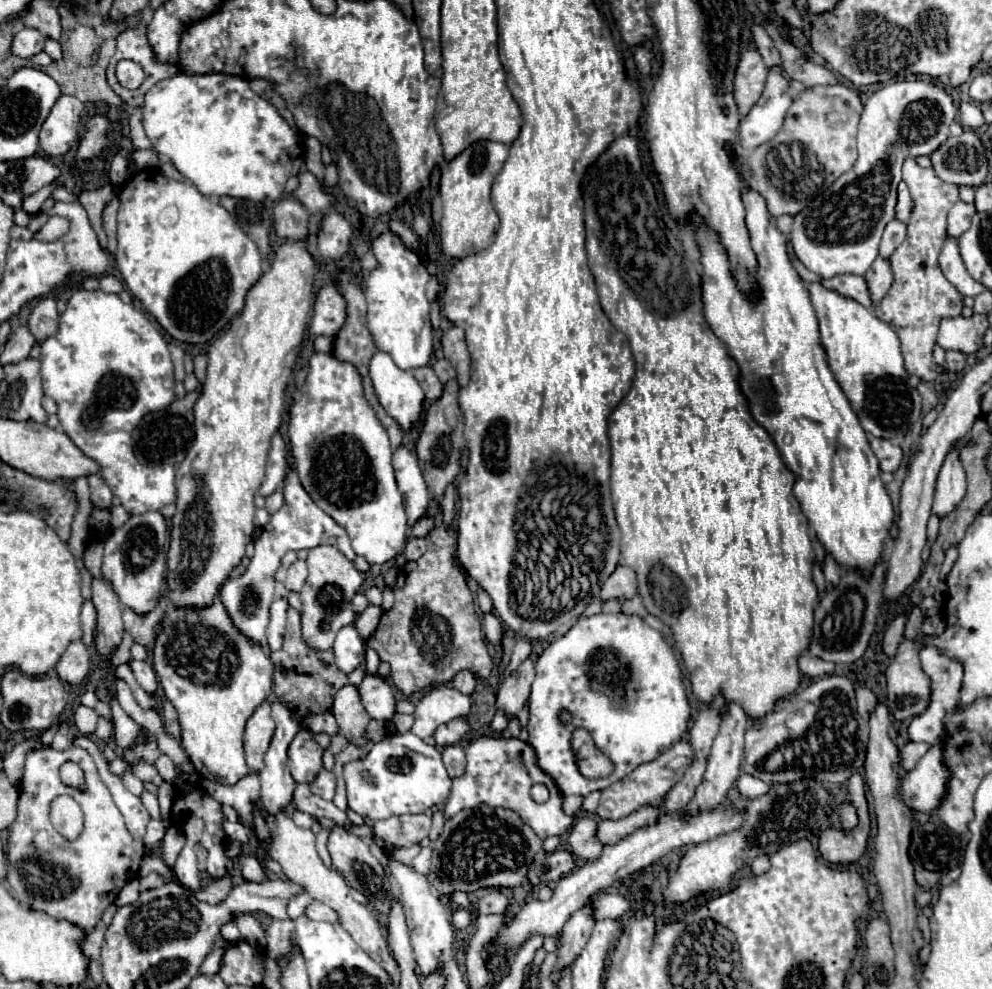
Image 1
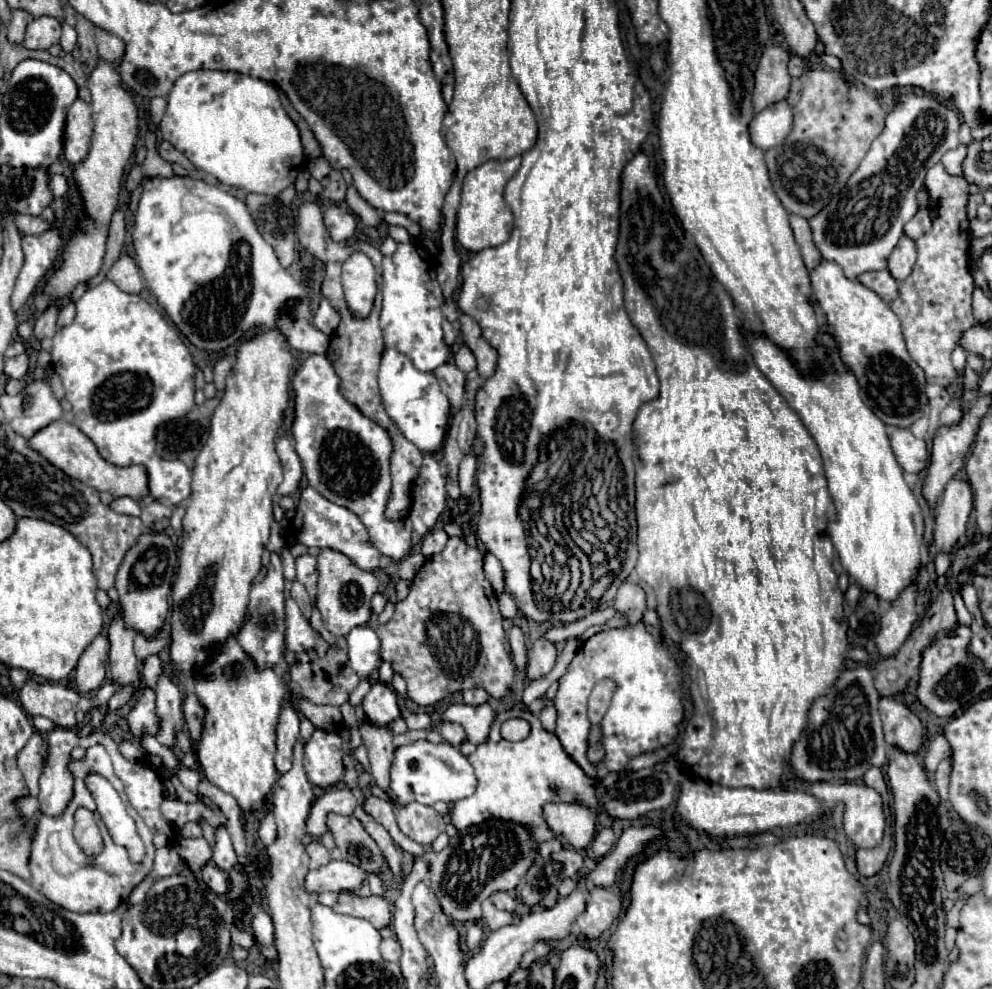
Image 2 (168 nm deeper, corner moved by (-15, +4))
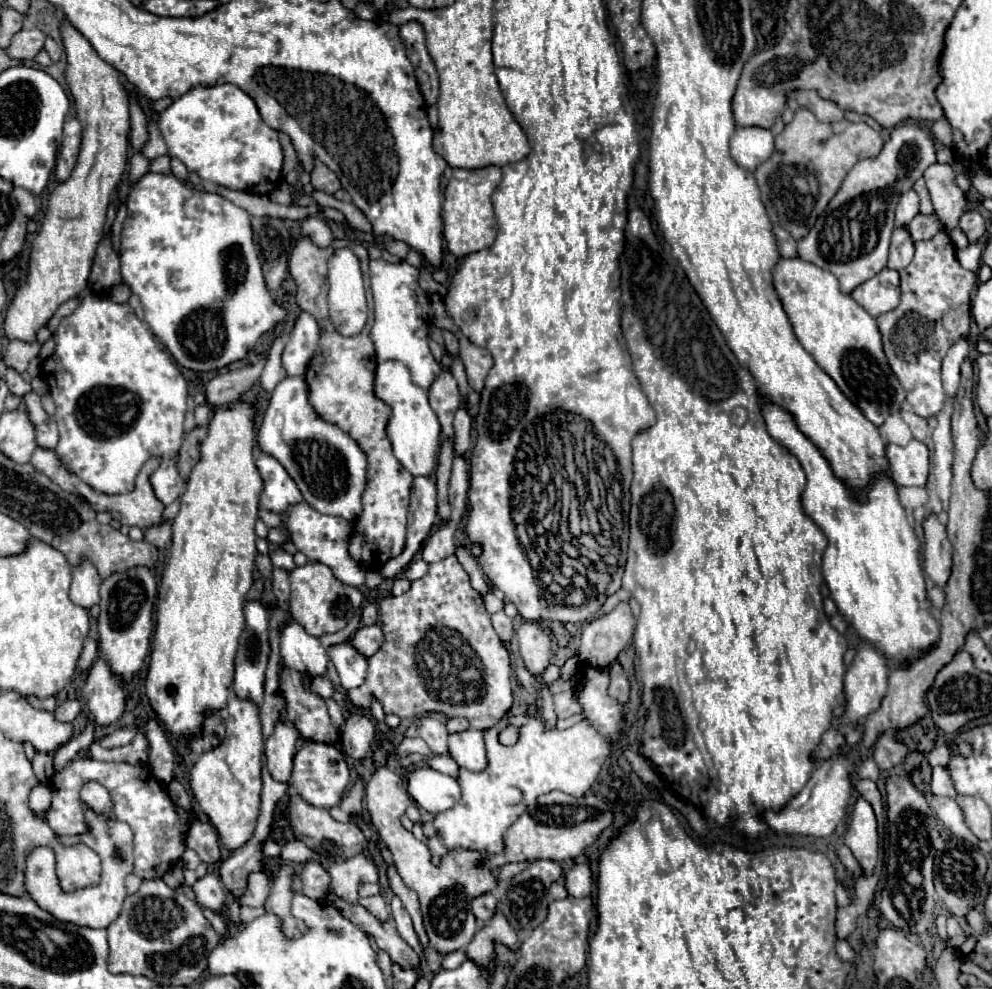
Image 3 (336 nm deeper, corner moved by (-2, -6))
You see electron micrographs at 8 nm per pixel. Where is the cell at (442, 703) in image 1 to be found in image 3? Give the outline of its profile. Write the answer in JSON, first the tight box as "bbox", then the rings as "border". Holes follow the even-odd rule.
{"bbox":[449,730,487,772],"border":[[[465,730],[449,736],[449,754],[451,758],[469,772],[483,772],[487,768],[487,754],[483,732]]]}

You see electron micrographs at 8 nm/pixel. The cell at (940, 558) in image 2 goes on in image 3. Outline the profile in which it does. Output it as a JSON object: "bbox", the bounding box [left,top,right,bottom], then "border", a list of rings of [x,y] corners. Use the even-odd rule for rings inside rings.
{"bbox":[927,586,945,612],"border":[[[934,586],[930,590],[928,590],[927,595],[932,608],[940,612],[945,604],[945,595],[942,589],[938,586]]]}

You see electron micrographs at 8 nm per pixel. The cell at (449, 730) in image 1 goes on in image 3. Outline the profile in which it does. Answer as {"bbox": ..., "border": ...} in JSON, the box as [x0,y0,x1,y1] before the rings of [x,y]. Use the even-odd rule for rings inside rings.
{"bbox":[405,718,447,754],"border":[[[417,718],[405,732],[405,736],[419,736],[423,738],[429,748],[433,750],[433,754],[447,754],[447,732],[446,725],[435,718]]]}

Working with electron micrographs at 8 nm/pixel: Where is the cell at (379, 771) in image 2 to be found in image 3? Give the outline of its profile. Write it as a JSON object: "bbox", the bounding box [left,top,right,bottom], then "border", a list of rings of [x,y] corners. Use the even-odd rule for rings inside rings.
{"bbox":[365,768,497,954],"border":[[[377,768],[373,772],[371,780],[365,786],[365,802],[367,802],[367,812],[373,826],[377,828],[381,840],[387,844],[387,848],[393,854],[393,862],[399,876],[403,878],[407,888],[415,890],[419,896],[423,924],[431,946],[439,954],[465,950],[477,932],[477,920],[471,912],[471,900],[475,896],[481,896],[497,888],[497,876],[483,866],[485,854],[471,852],[471,850],[461,850],[461,852],[451,850],[441,860],[441,866],[435,868],[431,864],[429,848],[423,842],[419,842],[409,830],[405,830],[399,822],[411,798],[407,796],[403,778],[391,772],[389,768]]]}

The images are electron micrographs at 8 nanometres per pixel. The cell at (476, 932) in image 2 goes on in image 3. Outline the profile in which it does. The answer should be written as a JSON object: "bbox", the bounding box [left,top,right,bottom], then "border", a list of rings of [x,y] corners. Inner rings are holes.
{"bbox":[441,950,465,970],"border":[[[457,950],[457,952],[445,954],[441,966],[443,966],[445,970],[453,970],[453,968],[459,968],[459,964],[463,964],[463,962],[465,962],[465,952],[463,952],[463,950]]]}

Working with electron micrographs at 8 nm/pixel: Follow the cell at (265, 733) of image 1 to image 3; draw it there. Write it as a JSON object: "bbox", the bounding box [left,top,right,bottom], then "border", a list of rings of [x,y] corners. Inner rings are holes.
{"bbox":[265,722,299,782],"border":[[[279,722],[275,726],[275,732],[265,742],[265,754],[267,754],[267,768],[271,776],[279,782],[287,782],[291,778],[293,770],[293,756],[297,752],[295,742],[299,738],[299,732],[285,722]]]}

